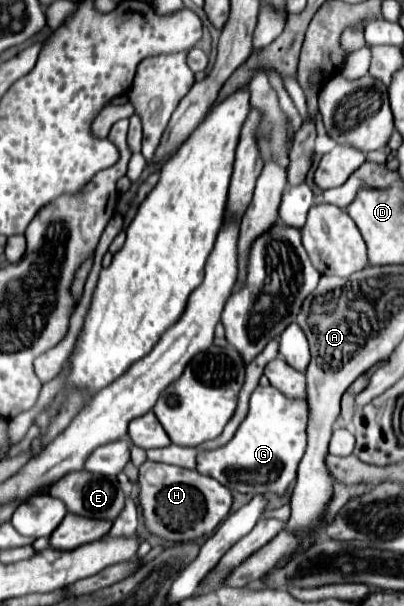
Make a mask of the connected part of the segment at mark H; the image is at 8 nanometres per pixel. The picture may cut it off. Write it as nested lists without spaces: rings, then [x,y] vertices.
[[[145,461],[139,467],[139,487],[139,503],[143,509],[145,527],[163,543],[183,543],[211,535],[229,515],[233,505],[231,491],[213,477],[201,475],[195,469],[165,463]]]

